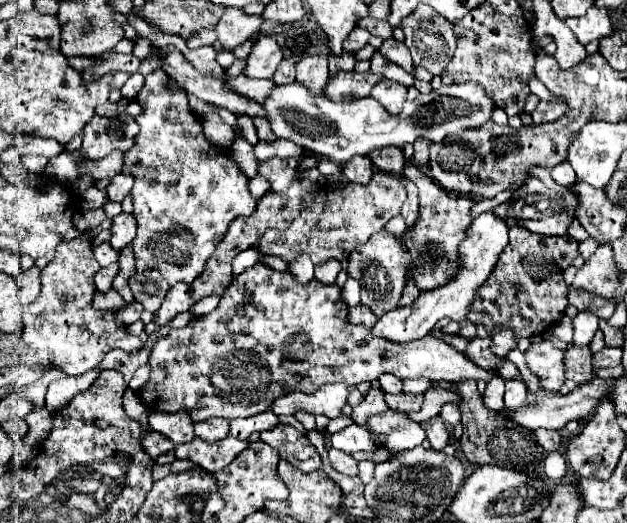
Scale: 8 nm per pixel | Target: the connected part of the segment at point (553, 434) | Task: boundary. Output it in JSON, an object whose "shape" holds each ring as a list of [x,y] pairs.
{"shape":[[[539,428],[534,431],[539,445],[547,452],[556,451],[561,446],[561,436],[557,430]]]}

